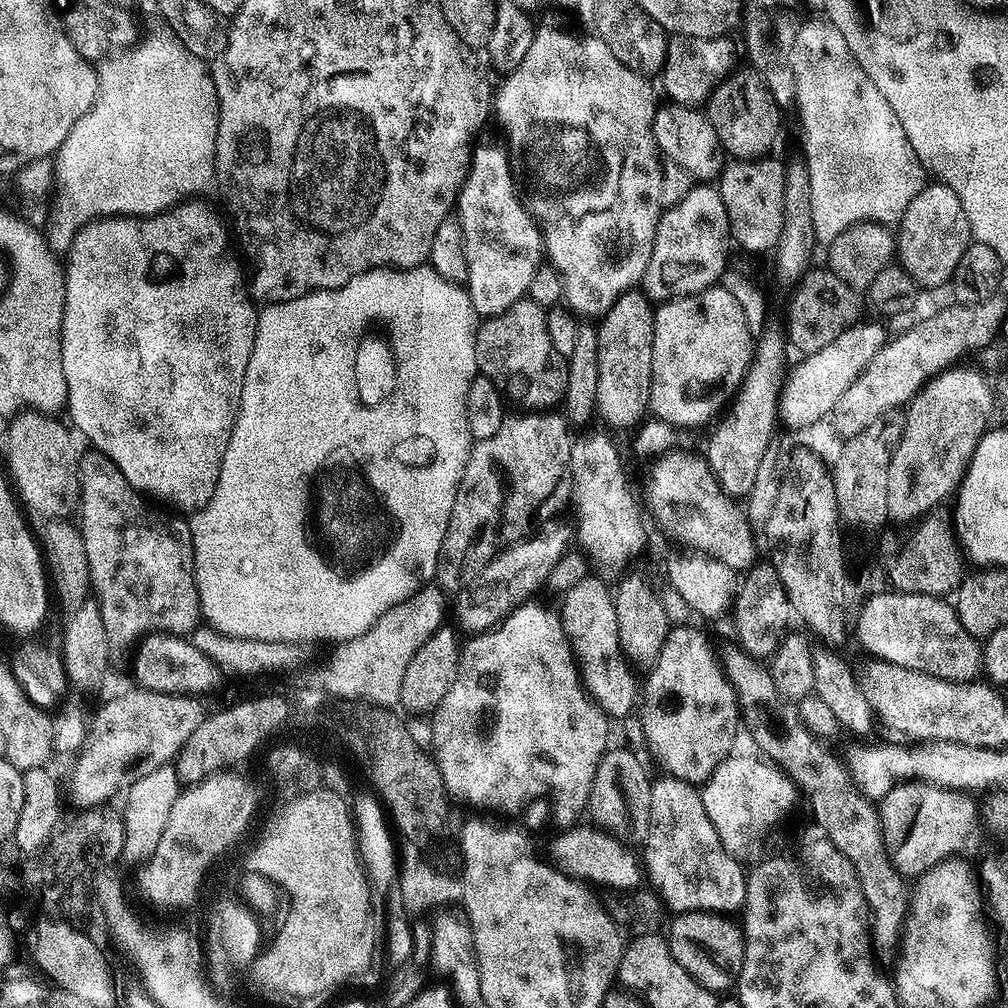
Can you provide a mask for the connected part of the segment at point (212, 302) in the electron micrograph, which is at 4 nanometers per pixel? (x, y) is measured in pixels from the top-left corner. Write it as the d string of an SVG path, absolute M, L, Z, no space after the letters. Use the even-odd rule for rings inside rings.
M189 198L175 208L167 208L156 216L146 216L143 219L135 216L102 216L92 220L73 237L63 265L64 313L60 326L60 353L62 374L66 374L68 391L67 419L77 433L80 431L92 443L89 445L95 451L110 458L110 462L114 462L114 466L122 470L126 482L130 482L132 488L149 497L157 496L158 499L181 508L184 514L191 514L197 508L206 506L206 502L210 502L214 494L214 486L218 486L220 463L228 439L232 436L236 410L240 406L240 387L252 353L258 315L245 273L244 276L240 273L241 261L224 257L224 251L228 248L229 229L224 229L219 218L200 202L199 199Z

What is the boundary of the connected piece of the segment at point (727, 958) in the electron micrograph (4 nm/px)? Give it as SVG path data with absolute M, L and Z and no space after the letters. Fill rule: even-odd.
M681 912L666 931L668 949L676 961L689 972L703 988L717 994L735 989L742 970L744 937L741 929L731 924L727 915L718 912Z

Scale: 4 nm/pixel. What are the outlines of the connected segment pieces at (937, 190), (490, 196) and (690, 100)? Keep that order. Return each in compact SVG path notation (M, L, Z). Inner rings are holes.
M939 182L929 183L923 188L900 215L894 232L894 252L899 267L904 268L921 289L940 288L943 284L945 287L951 281L954 266L966 247L965 241L960 241L960 232L956 229L956 220L958 224L960 215L956 195Z
M477 147L472 153L472 163L468 166L468 177L465 178L454 205L464 231L464 254L468 263L466 291L472 308L480 318L502 314L510 310L514 302L525 299L528 283L536 276L536 269L542 264L540 229L530 217L521 197L520 200L516 197L512 176L514 174L510 162L501 149Z
M673 35L667 41L662 78L664 78L664 88L668 91L667 99L671 103L700 106L707 101L716 85L733 71L732 63L736 60L738 48L736 44L735 48L728 39L727 35L714 38Z

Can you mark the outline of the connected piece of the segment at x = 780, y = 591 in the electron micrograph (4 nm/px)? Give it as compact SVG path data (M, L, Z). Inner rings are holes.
M760 558L751 568L743 573L738 584L738 591L730 609L730 617L736 623L736 636L741 648L745 648L751 656L757 658L771 657L780 647L785 635L784 627L788 618L793 617L794 611L788 600L787 590L784 589L778 570L772 565L771 559ZM765 656L765 657L764 657Z

